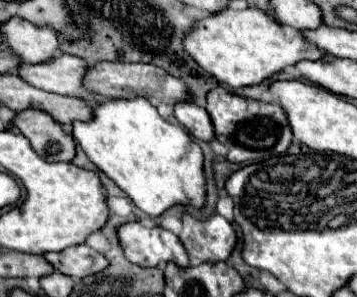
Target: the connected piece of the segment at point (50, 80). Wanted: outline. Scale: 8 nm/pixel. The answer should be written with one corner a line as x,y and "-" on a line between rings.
57,55
51,61
27,65
21,63
17,67
17,75
31,83
37,85
39,89
61,93
61,95
75,95
89,99
91,105
97,103
95,97
89,97
89,93
81,93
81,73
85,71
85,61
73,55

